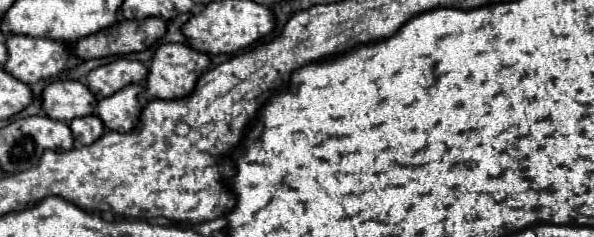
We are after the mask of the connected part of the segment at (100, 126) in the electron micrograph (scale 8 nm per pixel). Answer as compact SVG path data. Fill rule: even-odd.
M96 114L74 118L70 128L74 130L74 140L80 144L92 144L104 134L104 122Z

